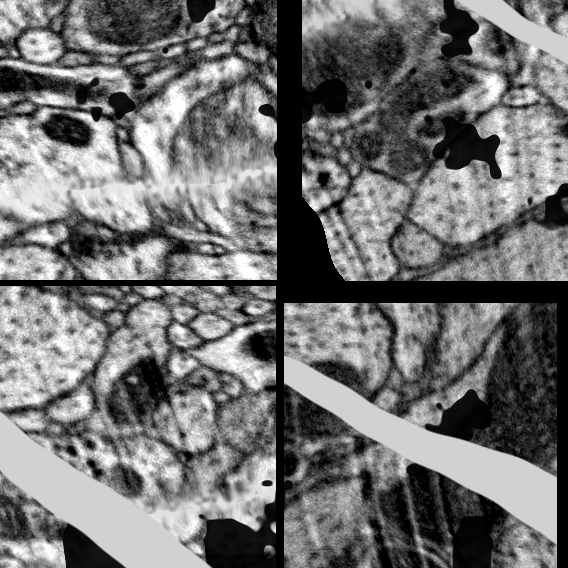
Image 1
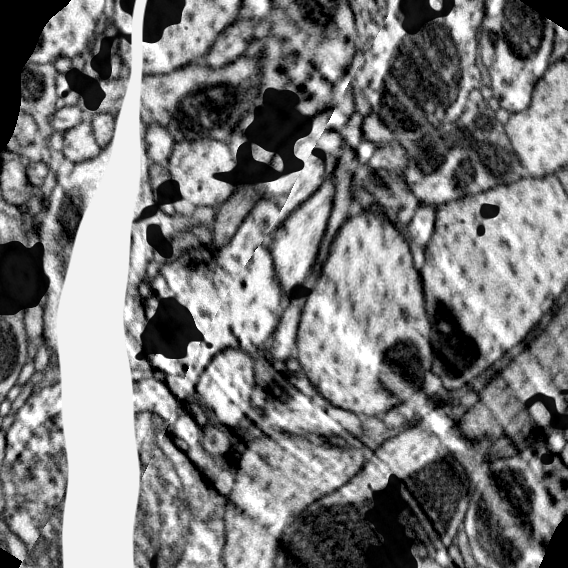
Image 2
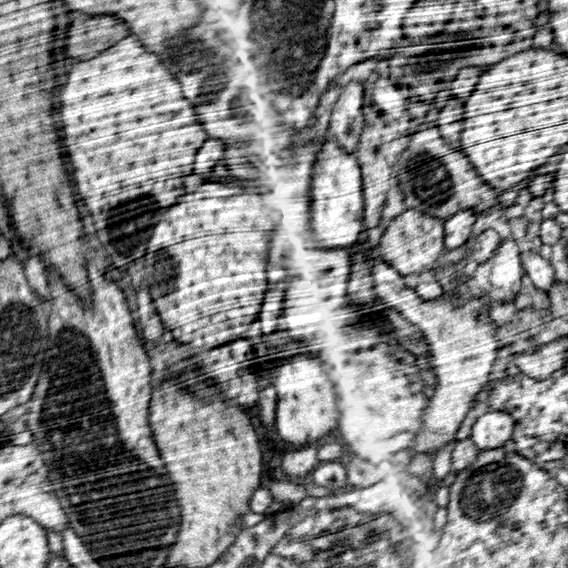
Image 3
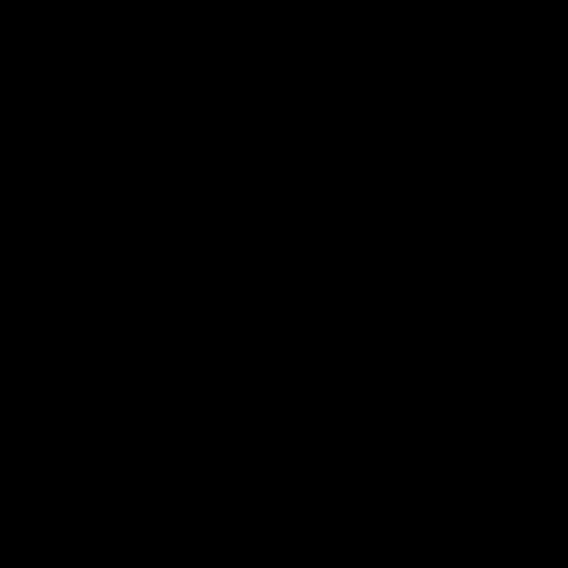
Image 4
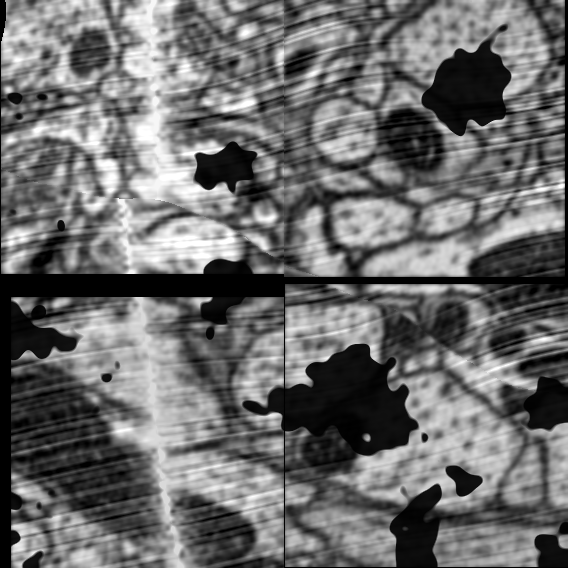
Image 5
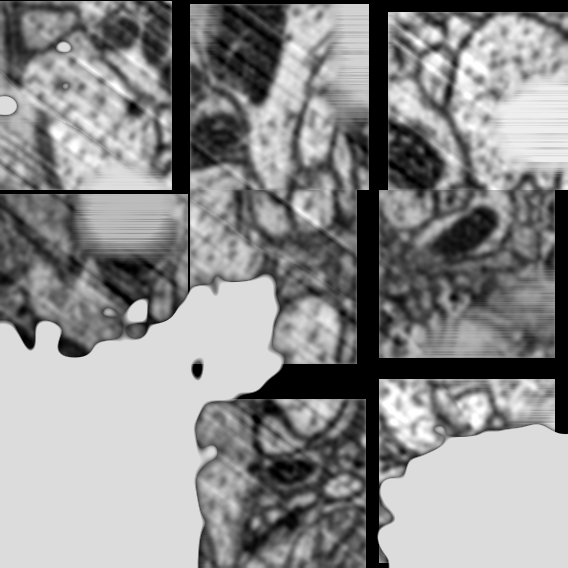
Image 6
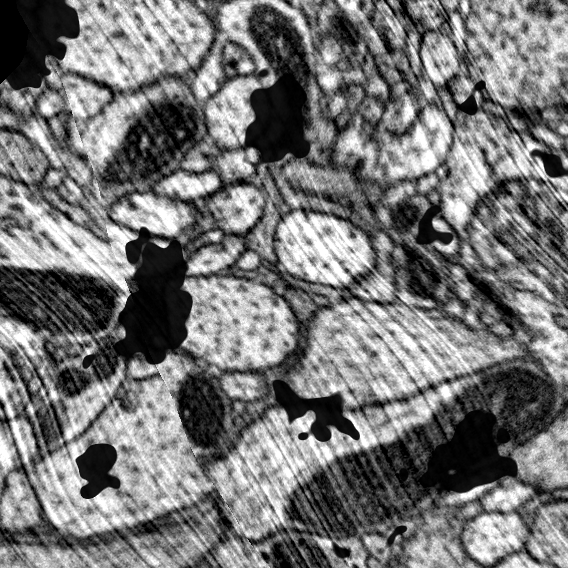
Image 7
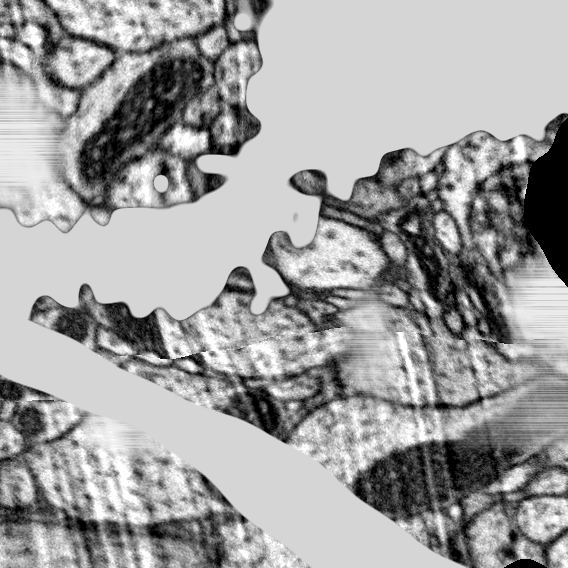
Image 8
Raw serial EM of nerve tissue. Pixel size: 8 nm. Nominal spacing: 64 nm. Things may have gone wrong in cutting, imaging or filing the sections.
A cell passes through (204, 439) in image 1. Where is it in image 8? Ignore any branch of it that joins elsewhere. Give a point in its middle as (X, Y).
(243, 75)

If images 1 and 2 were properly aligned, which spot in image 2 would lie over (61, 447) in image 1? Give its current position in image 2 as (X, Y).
(273, 42)

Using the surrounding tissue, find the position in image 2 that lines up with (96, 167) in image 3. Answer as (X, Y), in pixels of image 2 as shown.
(515, 311)

